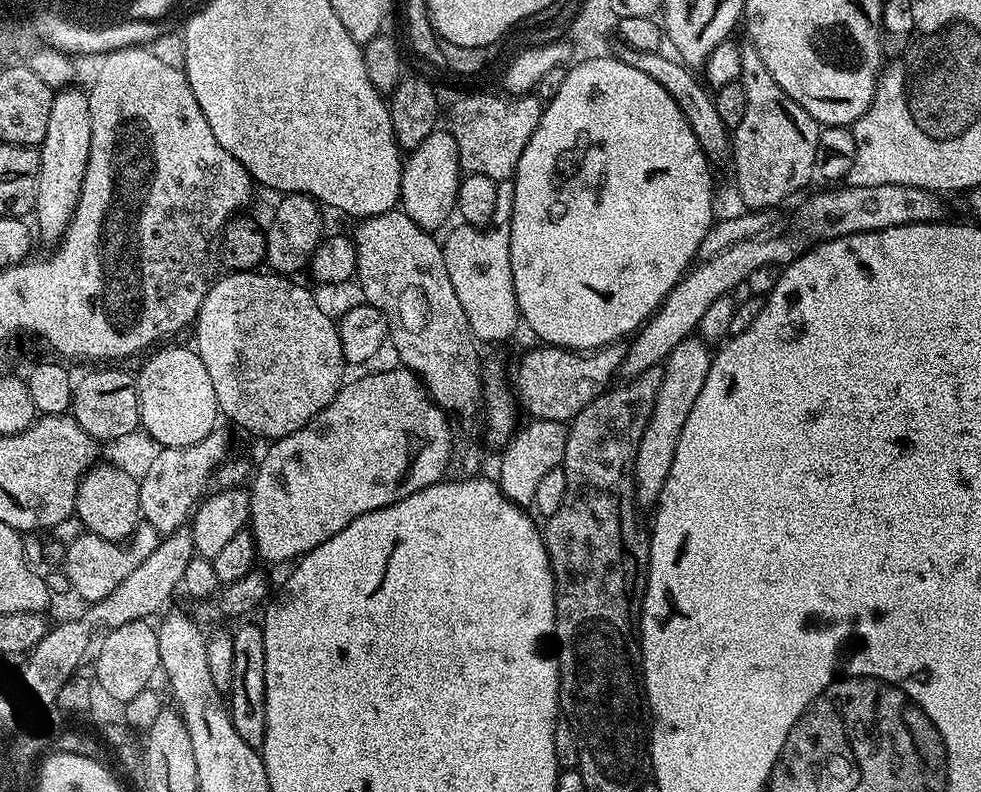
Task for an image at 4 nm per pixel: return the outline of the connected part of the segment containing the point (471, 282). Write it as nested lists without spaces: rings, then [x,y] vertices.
[[[514,179],[510,180],[502,180],[499,181],[496,185],[496,189],[498,190],[498,206],[494,206],[494,218],[489,224],[484,225],[483,228],[476,228],[473,224],[465,224],[463,222],[457,223],[457,228],[453,230],[452,233],[449,234],[448,237],[443,237],[442,240],[442,247],[444,250],[444,261],[446,262],[446,274],[450,274],[450,282],[454,286],[454,294],[458,294],[458,302],[462,302],[462,310],[466,314],[466,322],[470,322],[470,330],[472,331],[472,335],[476,337],[477,341],[483,342],[484,340],[488,344],[500,344],[503,340],[508,340],[511,338],[512,335],[516,332],[516,327],[521,327],[522,321],[520,319],[520,311],[518,310],[518,298],[514,294],[514,274],[510,270],[510,218],[512,217],[512,203],[514,202]]]

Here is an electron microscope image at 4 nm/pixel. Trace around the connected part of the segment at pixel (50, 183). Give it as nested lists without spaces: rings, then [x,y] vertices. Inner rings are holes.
[[[69,86],[53,95],[50,123],[46,126],[46,138],[38,145],[40,169],[38,170],[38,198],[34,213],[34,228],[39,239],[41,236],[44,240],[52,240],[51,242],[59,241],[68,228],[70,218],[78,206],[82,178],[86,178],[86,166],[90,158],[88,93],[83,87],[81,89],[76,87]]]

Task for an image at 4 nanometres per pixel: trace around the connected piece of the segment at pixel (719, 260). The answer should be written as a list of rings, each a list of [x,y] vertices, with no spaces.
[[[836,186],[833,192],[816,192],[800,208],[800,213],[796,216],[796,236],[776,236],[769,234],[758,240],[747,240],[738,242],[738,246],[730,246],[730,250],[722,250],[722,254],[714,254],[714,258],[709,260],[700,260],[691,270],[685,272],[684,277],[672,287],[670,294],[660,304],[660,309],[646,321],[644,327],[639,329],[631,337],[627,345],[624,361],[620,367],[621,373],[625,377],[631,378],[642,374],[650,368],[663,365],[668,355],[682,342],[687,336],[693,335],[699,329],[702,322],[702,314],[718,298],[731,294],[734,286],[747,282],[750,273],[758,270],[758,266],[787,266],[809,247],[810,242],[819,242],[822,240],[834,240],[837,236],[853,236],[855,232],[877,232],[883,228],[893,228],[903,224],[930,224],[940,222],[945,219],[944,204],[939,195],[935,192],[927,192],[914,186],[858,186],[850,188],[847,186]]]

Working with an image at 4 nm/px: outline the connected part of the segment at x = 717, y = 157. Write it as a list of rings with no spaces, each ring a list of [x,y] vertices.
[[[627,46],[621,47],[621,49],[621,52],[618,52],[619,59],[634,66],[634,70],[642,70],[642,74],[650,74],[650,78],[654,78],[654,82],[658,82],[662,86],[662,90],[666,90],[666,94],[670,94],[670,98],[674,98],[674,102],[678,102],[678,106],[682,110],[682,114],[686,114],[686,122],[690,122],[690,130],[694,130],[694,138],[698,138],[709,164],[727,165],[732,159],[730,129],[724,125],[722,117],[718,115],[713,93],[705,87],[701,77],[692,68],[681,63],[679,59],[671,56],[671,60],[670,57],[664,56],[663,51],[639,52]]]

